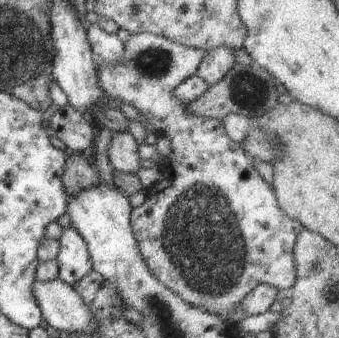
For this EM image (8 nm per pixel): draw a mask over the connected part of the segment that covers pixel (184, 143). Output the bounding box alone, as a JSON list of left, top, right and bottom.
[97,33,304,320]

